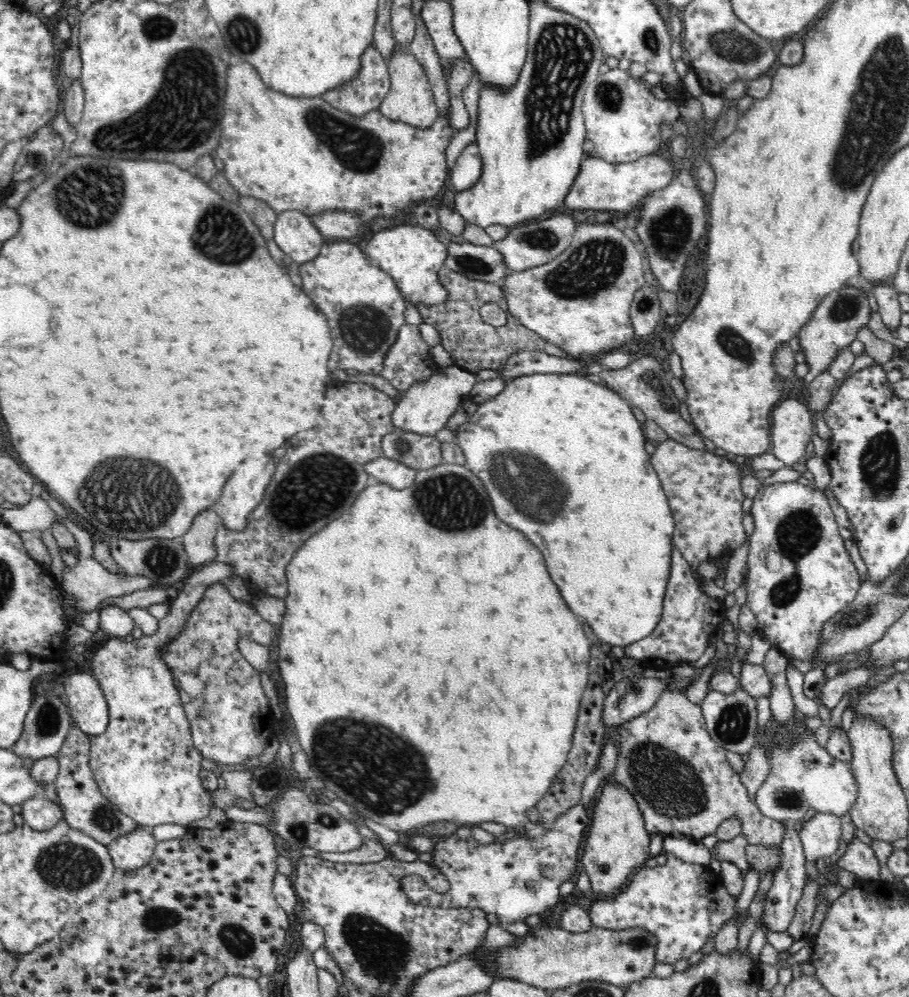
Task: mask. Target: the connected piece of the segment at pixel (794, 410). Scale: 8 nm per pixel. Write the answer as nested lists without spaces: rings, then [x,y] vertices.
[[[782,398],[783,402],[779,403],[771,413],[771,428],[769,430],[772,440],[772,454],[781,460],[786,467],[793,467],[794,464],[804,462],[806,458],[806,446],[810,444],[812,436],[816,434],[813,428],[812,414],[810,409],[793,400],[793,398]]]

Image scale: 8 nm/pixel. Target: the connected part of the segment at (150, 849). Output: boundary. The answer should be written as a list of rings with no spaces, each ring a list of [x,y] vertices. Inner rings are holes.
[[[137,826],[132,832],[119,836],[107,846],[114,868],[120,872],[134,871],[146,866],[156,850],[156,840],[150,829]]]

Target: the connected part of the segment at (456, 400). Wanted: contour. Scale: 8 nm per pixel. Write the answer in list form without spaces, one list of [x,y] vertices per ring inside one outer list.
[[[458,366],[441,367],[432,372],[430,378],[424,382],[412,384],[408,391],[400,394],[400,399],[392,415],[393,427],[402,433],[421,434],[432,436],[446,427],[448,420],[457,412],[457,409],[468,398],[472,386],[478,378],[474,373],[461,369]]]

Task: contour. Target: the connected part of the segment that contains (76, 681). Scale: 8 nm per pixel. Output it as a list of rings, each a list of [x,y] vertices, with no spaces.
[[[85,673],[71,674],[63,682],[67,700],[65,704],[79,730],[91,736],[106,732],[110,722],[108,701],[94,676]]]

